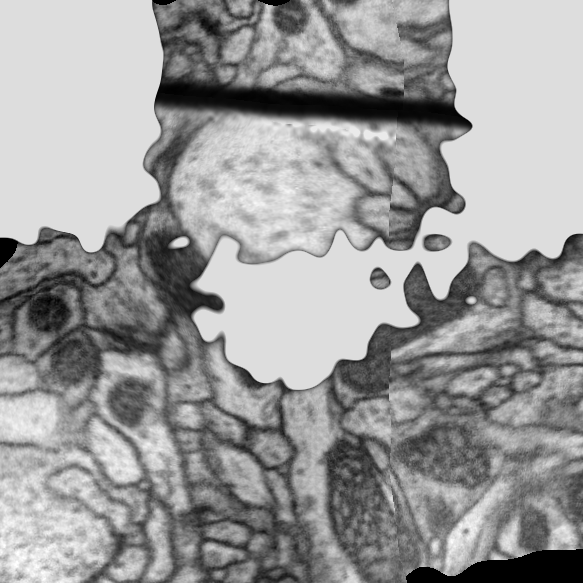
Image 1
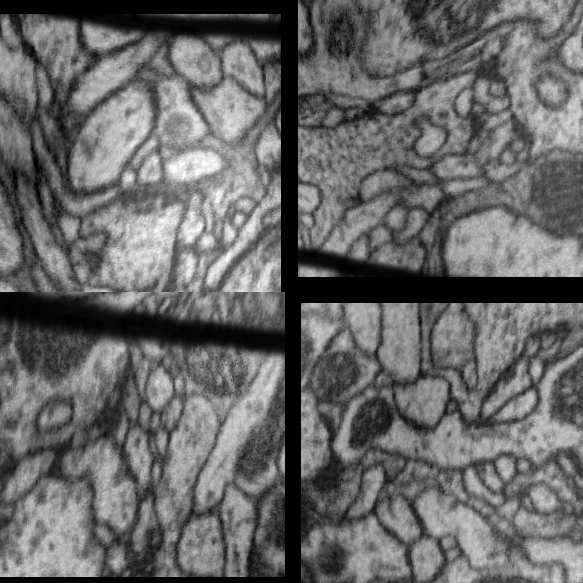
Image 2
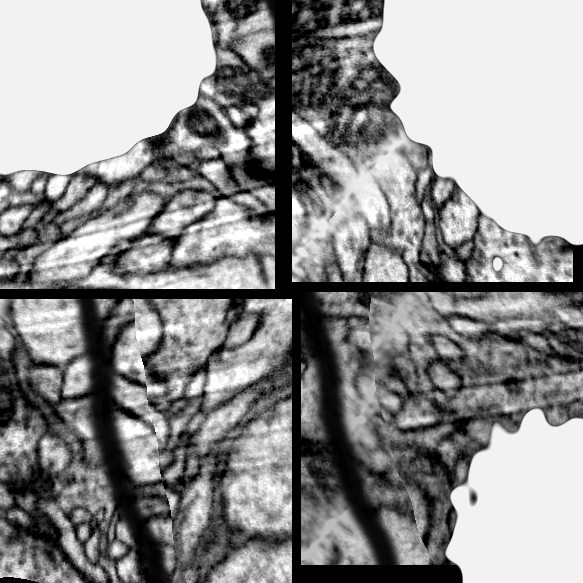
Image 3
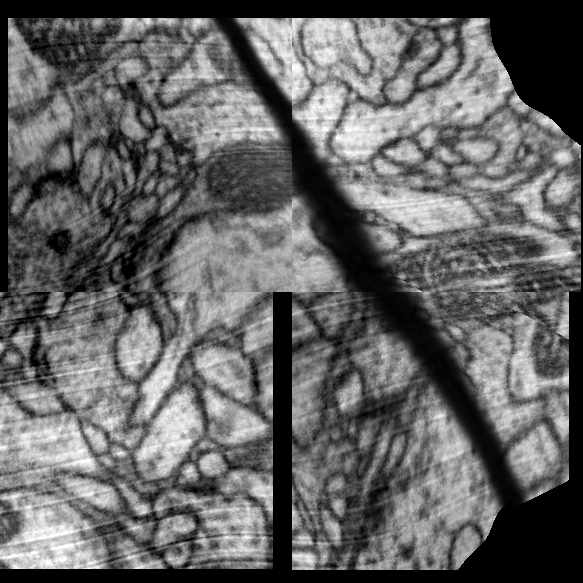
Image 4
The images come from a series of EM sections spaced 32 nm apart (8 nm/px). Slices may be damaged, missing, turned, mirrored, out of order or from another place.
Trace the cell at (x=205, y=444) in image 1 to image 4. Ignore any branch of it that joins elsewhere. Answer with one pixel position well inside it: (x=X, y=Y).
(x=424, y=215)

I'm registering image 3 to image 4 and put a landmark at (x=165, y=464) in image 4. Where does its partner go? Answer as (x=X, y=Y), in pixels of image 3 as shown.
(x=144, y=466)

